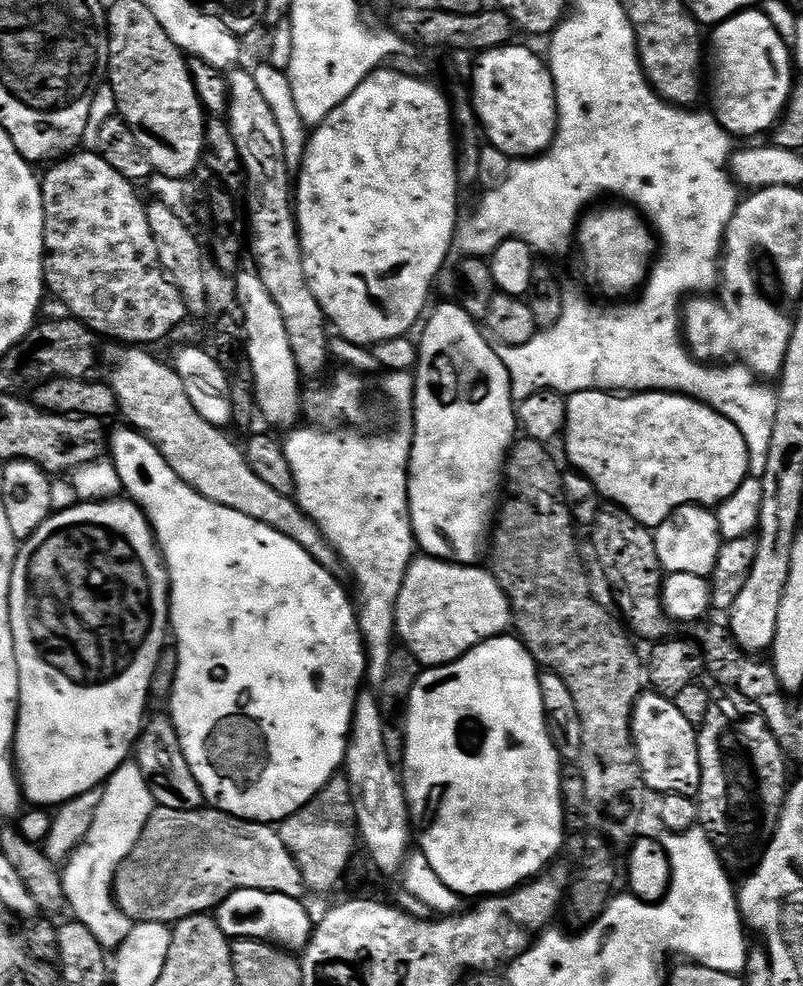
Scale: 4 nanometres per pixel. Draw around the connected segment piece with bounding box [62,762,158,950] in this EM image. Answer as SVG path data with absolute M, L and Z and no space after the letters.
M126 762L118 766L118 770L103 785L102 806L98 806L98 814L94 830L88 839L68 857L62 868L64 877L64 899L67 907L72 908L75 923L86 926L94 938L98 938L105 950L116 950L126 942L131 933L134 921L116 905L114 885L116 871L122 862L138 846L142 838L142 830L146 830L146 822L150 822L158 805L152 797L152 787L135 762Z

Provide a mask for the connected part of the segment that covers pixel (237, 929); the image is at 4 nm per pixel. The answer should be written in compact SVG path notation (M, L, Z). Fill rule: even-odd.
M238 890L230 894L215 909L218 926L229 938L238 940L266 940L285 950L303 950L312 939L314 916L304 909L303 899L290 900L286 894L274 894L262 890Z

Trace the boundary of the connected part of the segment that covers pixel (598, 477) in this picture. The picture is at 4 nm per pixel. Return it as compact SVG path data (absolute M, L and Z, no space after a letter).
M573 392L567 397L567 401L562 441L564 440L564 452L568 455L569 462L572 463L569 465L586 478L590 478L590 482L594 482L594 486L600 491L600 495L605 501L629 512L639 524L644 524L648 528L656 529L662 522L666 522L666 518L670 518L670 514L674 514L674 510L687 504L719 506L726 498L730 498L730 494L734 494L734 490L738 490L738 486L742 486L744 480L749 479L748 447L746 438L742 438L742 430L738 430L738 426L734 426L734 422L730 422L730 418L718 414L702 402L682 396L678 392L638 392L635 394Z

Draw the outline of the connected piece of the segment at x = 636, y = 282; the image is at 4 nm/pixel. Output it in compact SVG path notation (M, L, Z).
M620 202L609 204L612 204L609 208L596 206L584 213L574 244L577 249L580 247L580 268L592 280L593 286L608 296L624 298L643 285L658 244L648 221L635 208Z

